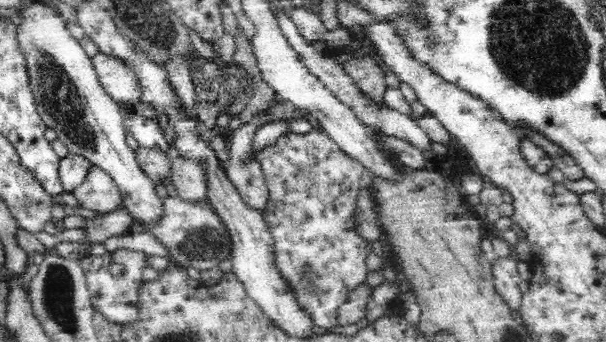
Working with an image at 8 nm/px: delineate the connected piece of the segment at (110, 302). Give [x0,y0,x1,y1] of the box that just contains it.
[78,249,148,325]

